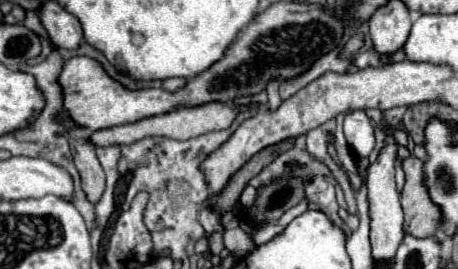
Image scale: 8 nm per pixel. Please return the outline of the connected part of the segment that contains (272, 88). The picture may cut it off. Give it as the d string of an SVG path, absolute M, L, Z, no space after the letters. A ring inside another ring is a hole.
M272 81L266 91L268 91L268 107L270 107L270 111L278 109L280 103L282 103L282 99L280 99L280 95L278 95L278 81Z

